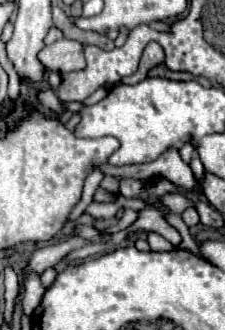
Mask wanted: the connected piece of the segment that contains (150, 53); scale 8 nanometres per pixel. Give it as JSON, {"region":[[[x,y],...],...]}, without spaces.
{"region":[[[150,42],[150,44],[146,46],[144,54],[142,54],[138,72],[132,74],[132,76],[128,76],[128,78],[124,78],[122,82],[124,82],[124,84],[138,84],[140,80],[144,80],[144,78],[148,76],[148,70],[156,68],[156,66],[162,64],[162,62],[164,62],[164,50],[162,50],[156,42]]]}

